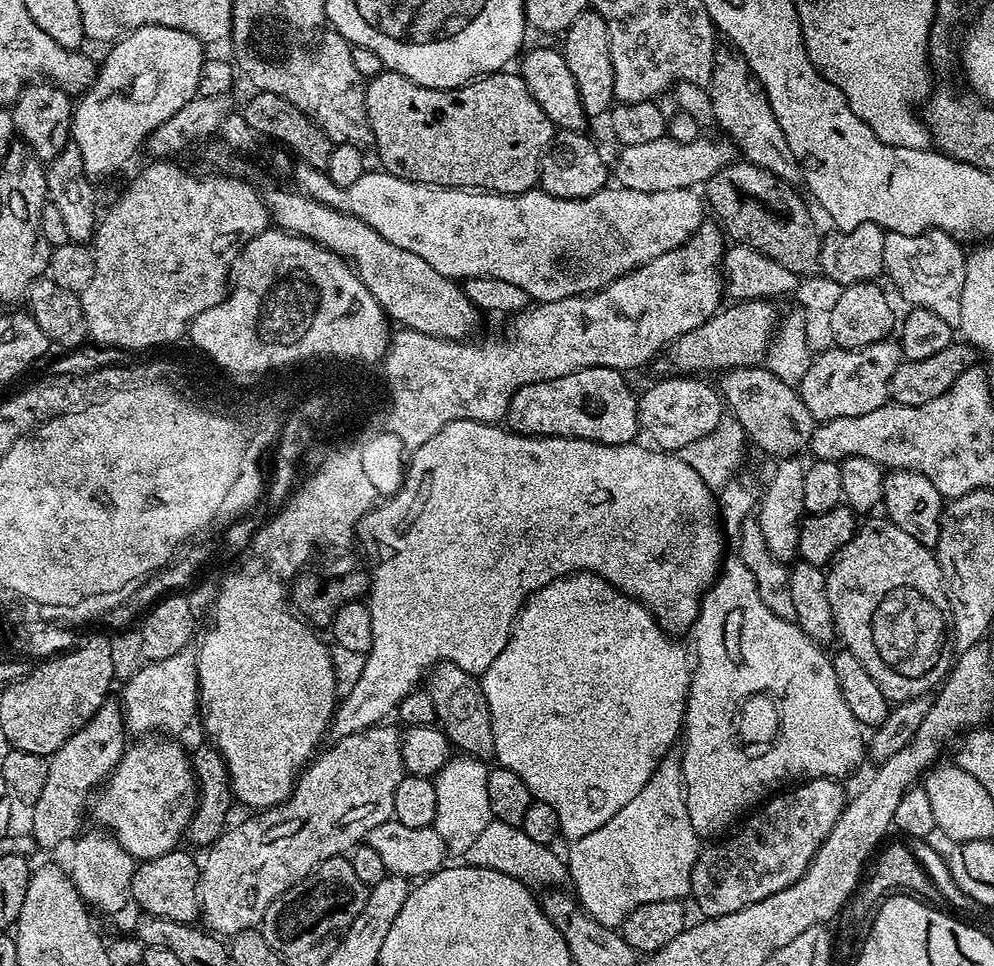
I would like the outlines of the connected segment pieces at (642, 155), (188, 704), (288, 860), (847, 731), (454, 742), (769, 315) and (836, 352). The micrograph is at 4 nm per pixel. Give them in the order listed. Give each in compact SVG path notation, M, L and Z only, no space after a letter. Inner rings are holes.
M667 135L651 144L625 144L619 150L620 157L614 160L614 180L619 187L643 192L658 190L695 189L704 186L721 169L737 159L738 149L731 139L707 140L701 138L694 142L678 142ZM652 152L652 156L648 156Z
M185 650L170 658L145 663L124 686L124 727L133 737L149 734L180 734L191 720L198 716L200 683L198 682L197 653Z
M377 726L375 728L367 728L358 734L350 734L349 736L339 737L335 741L333 748L325 747L309 763L308 767L300 773L296 786L291 795L283 804L276 808L265 808L253 820L244 820L241 824L233 823L231 826L225 827L224 832L216 841L207 849L208 852L202 856L202 867L200 869L200 916L202 917L203 927L208 932L215 934L220 938L231 938L237 936L242 930L247 928L255 928L263 925L266 910L270 910L270 902L277 900L286 890L290 890L294 885L301 884L310 873L315 870L322 862L326 862L335 856L344 856L351 853L352 849L367 841L370 830L374 830L374 826L382 826L382 822L391 820L394 817L394 794L398 791L398 784L402 782L402 778L406 775L404 771L404 763L402 762L402 750L400 749L401 729L384 728L388 726Z
M732 554L732 557L726 560L723 561L716 579L708 587L704 599L700 602L700 613L696 616L694 625L696 656L694 652L694 667L691 669L692 683L688 686L688 699L682 708L684 752L679 753L679 758L684 775L684 797L686 810L690 814L690 822L694 826L696 835L701 838L712 836L723 828L731 829L745 813L755 809L769 795L768 784L774 783L775 780L796 780L792 782L840 780L850 775L860 763L865 763L866 760L866 736L860 733L863 732L862 725L854 718L854 714L850 714L850 706L846 706L846 698L842 698L829 653L821 645L815 644L801 630L799 624L791 619L783 620L766 608L762 598L759 597L758 583L755 582L749 567L739 555Z
M441 662L428 673L426 691L434 702L439 727L448 735L448 743L453 749L469 758L491 757L495 753L490 706L486 702L486 694L480 687L479 679L473 673L462 670L462 666Z
M766 298L739 301L723 307L700 327L687 331L678 339L671 341L666 356L673 370L680 376L704 374L700 372L732 371L733 368L746 368L761 365L767 357L768 345L775 333L780 318L773 301Z
M892 338L865 348L828 347L813 359L799 382L802 402L816 422L870 414L870 410L878 410L889 403L890 378L901 359L899 343Z

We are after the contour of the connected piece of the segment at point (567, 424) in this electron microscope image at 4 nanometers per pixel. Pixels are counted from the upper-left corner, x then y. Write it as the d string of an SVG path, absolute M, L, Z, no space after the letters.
M584 368L562 378L522 386L508 407L507 427L522 436L564 436L568 440L593 440L599 444L631 444L637 439L636 432L641 431L638 396L632 393L624 376L618 368Z

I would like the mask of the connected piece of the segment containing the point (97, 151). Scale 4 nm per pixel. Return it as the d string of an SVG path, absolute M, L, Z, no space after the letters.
M147 24L123 35L111 47L103 64L99 65L93 81L79 97L72 115L72 139L82 155L83 168L88 176L99 180L124 167L136 151L145 147L148 135L168 118L174 118L186 102L196 99L200 91L200 75L206 59L205 45L189 32Z

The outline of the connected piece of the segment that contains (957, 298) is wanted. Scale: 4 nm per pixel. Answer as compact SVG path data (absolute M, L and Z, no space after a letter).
M928 231L922 236L885 233L883 264L886 276L907 305L930 309L953 328L961 322L962 289L967 255L959 241L944 231Z

